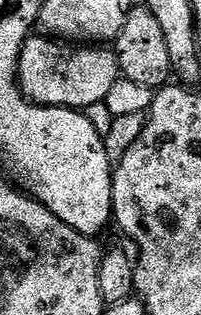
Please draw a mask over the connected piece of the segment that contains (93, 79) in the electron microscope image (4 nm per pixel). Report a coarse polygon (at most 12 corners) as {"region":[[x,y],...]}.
{"region":[[29,37],[17,81],[30,102],[100,107],[112,49]]}

